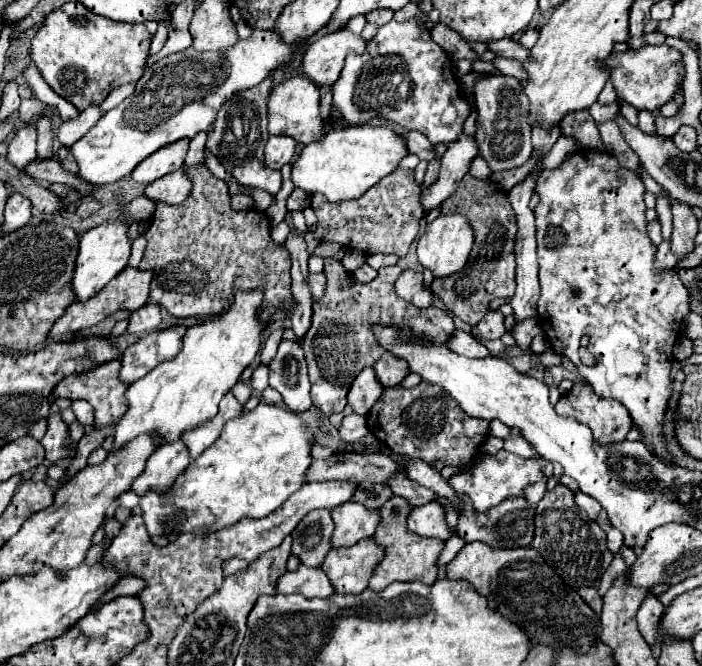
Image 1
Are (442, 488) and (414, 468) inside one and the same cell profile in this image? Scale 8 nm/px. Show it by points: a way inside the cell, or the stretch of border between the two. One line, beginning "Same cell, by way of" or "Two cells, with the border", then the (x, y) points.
Same cell, by way of (426, 480)

